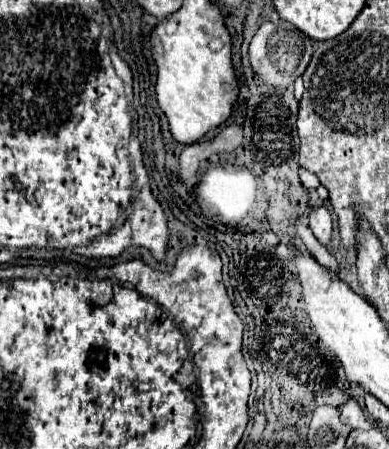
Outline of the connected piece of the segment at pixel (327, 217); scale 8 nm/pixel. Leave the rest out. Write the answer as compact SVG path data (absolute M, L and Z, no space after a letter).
M321 206L321 208L313 208L309 212L309 228L323 246L329 246L331 234L333 234L333 224L331 224L331 214L327 208Z

